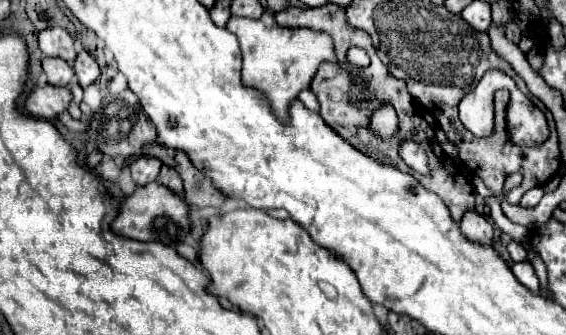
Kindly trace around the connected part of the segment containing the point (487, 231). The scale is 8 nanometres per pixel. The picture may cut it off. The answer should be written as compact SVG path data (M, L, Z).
M477 210L465 212L463 220L459 222L459 226L461 226L461 232L469 240L475 240L479 244L491 244L493 242L493 226L487 220L487 216L479 214Z

